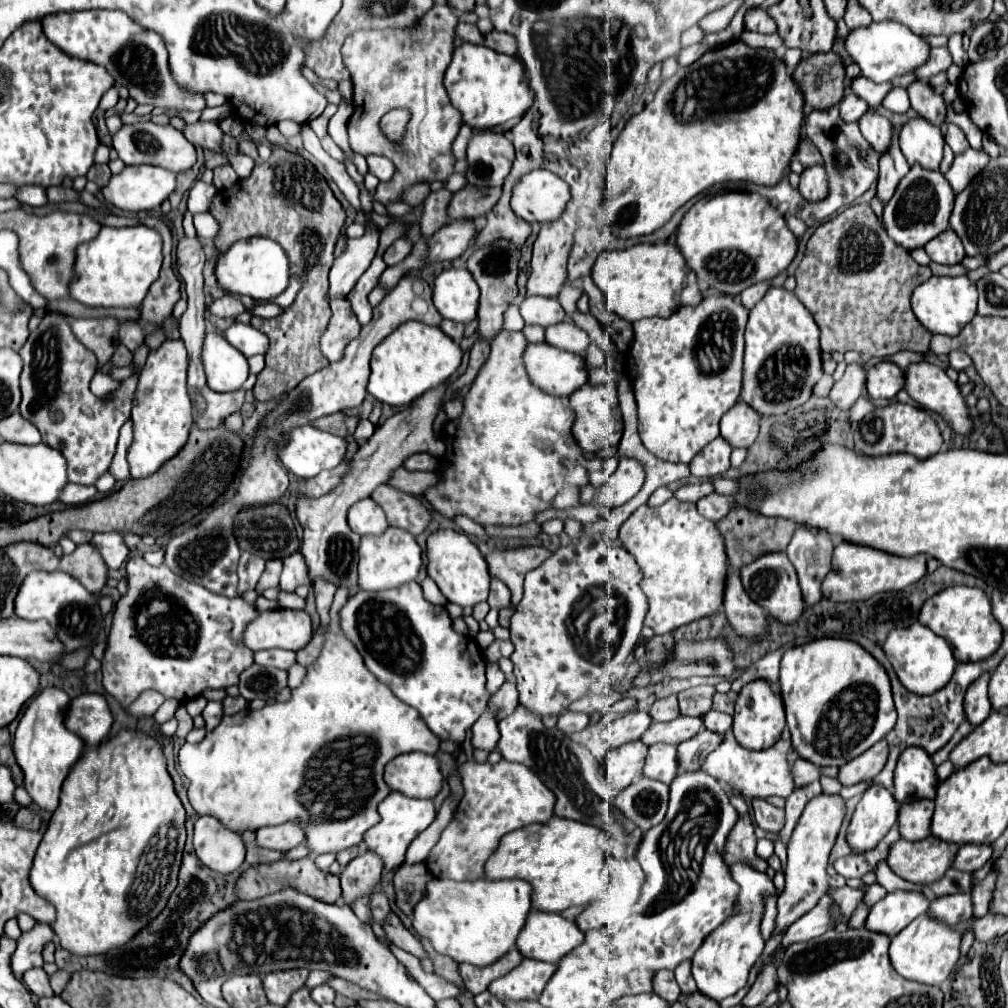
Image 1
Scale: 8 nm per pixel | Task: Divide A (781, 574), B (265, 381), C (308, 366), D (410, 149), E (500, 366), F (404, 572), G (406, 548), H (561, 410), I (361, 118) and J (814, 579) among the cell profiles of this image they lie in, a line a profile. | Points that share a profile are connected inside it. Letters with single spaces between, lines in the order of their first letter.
A
B C
D I
E H
F G
J

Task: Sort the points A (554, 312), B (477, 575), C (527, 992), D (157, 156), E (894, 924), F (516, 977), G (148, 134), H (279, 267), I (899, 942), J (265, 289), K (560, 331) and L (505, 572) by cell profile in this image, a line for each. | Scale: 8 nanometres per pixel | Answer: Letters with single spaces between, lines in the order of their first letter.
A
B
C F
D G
E
H J
I
K
L

